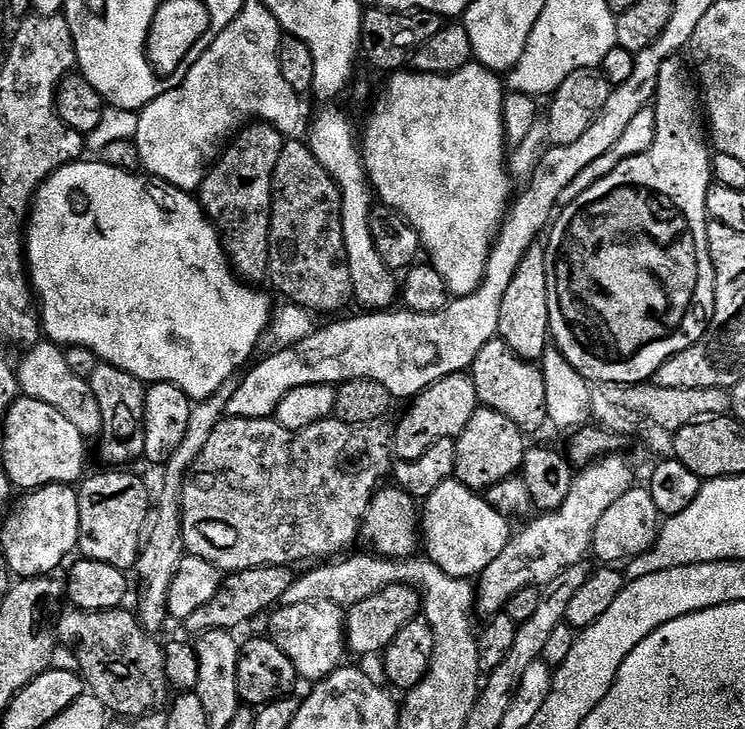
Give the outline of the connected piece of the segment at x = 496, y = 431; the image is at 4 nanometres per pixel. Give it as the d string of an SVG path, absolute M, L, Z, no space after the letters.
M477 407L476 413L466 422L466 430L455 437L456 470L455 479L465 484L476 493L487 493L498 482L517 475L524 466L526 451L525 433L520 431L506 414L498 414L498 410Z

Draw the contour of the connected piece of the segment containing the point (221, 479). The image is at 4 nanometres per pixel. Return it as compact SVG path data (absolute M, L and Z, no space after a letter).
M237 416L231 418L221 418L218 423L214 426L214 430L210 434L210 442L206 442L206 446L202 450L202 454L198 454L198 458L196 459L196 463L193 464L191 473L187 480L184 482L184 502L182 505L182 515L184 517L184 546L187 552L187 555L197 556L198 558L202 558L206 562L210 562L214 565L215 568L219 568L221 573L231 574L234 572L245 572L246 570L250 570L251 568L283 568L285 566L297 566L296 564L300 564L303 560L312 560L308 562L324 562L329 558L339 557L341 554L347 553L349 551L348 548L351 546L355 540L359 541L362 536L362 521L364 518L365 512L368 511L368 507L370 506L370 502L372 501L373 496L376 495L378 489L381 487L382 482L380 480L389 479L390 473L394 468L394 449L392 446L392 432L389 429L380 428L379 423L375 424L347 424L346 422L342 422L341 420L337 420L335 418L329 418L327 420L323 420L322 422L318 422L314 426L306 426L302 430L298 430L297 432L291 432L290 430L286 430L282 425L279 424L275 418L269 418L267 420L247 420L246 418L238 418Z

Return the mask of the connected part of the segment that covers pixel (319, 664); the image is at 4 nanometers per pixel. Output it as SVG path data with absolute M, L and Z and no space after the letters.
M318 599L316 602L294 603L281 605L272 615L272 639L276 645L286 654L296 668L297 675L304 681L319 682L325 679L343 663L343 656L346 655L345 641L345 611L339 604L326 602Z

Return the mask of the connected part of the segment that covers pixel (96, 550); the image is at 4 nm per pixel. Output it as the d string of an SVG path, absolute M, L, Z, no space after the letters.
M132 470L108 471L112 472L89 475L79 485L77 500L83 527L78 530L78 552L85 560L97 560L115 568L132 570L140 559L142 537L150 520L148 488L134 473L128 472Z

